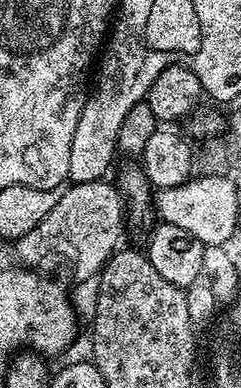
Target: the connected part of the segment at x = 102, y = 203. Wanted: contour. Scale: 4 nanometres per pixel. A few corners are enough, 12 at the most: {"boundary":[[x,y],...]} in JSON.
{"boundary":[[73,183],[17,241],[32,268],[98,274],[124,224],[113,183]]}

